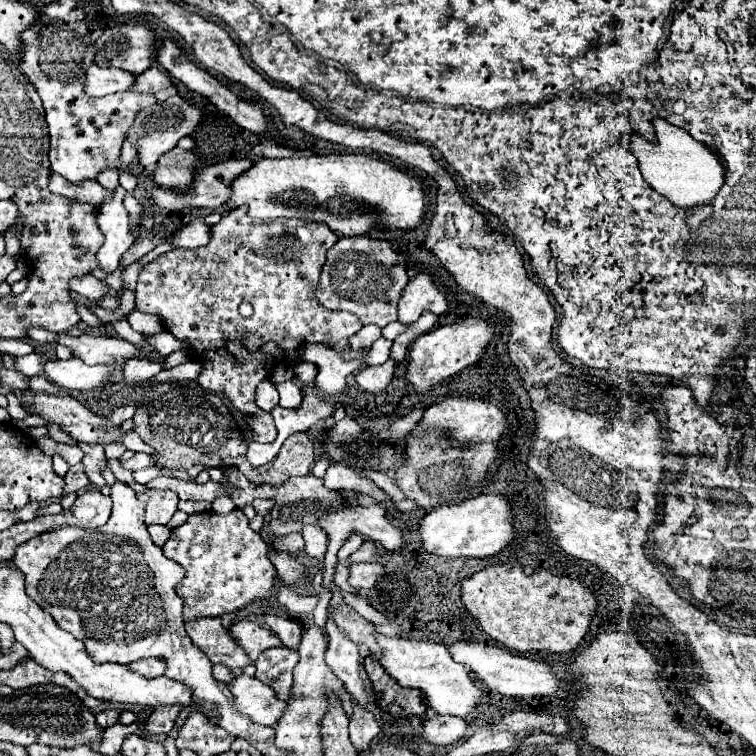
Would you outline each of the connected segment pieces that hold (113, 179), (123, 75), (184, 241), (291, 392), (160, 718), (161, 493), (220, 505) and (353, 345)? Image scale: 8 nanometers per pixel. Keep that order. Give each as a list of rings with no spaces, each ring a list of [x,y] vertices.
[[[101,170],[97,176],[97,182],[107,188],[107,190],[115,190],[117,186],[117,172],[115,170]]]
[[[91,64],[85,78],[85,92],[89,96],[107,96],[113,92],[125,92],[131,90],[137,82],[137,76],[131,72],[125,72],[121,68],[99,68],[97,64]]]
[[[201,218],[193,220],[191,224],[175,232],[175,238],[173,238],[175,248],[199,248],[209,242],[211,242],[211,228]]]
[[[293,378],[283,382],[283,384],[277,384],[277,390],[279,390],[279,396],[281,396],[279,406],[283,406],[283,408],[297,408],[301,404],[301,390],[295,384]]]
[[[181,704],[155,708],[147,718],[145,730],[151,734],[169,734],[173,730],[173,724],[175,724],[179,712],[181,712]]]
[[[149,490],[145,493],[145,522],[167,524],[177,512],[177,494],[171,490]]]
[[[219,494],[217,496],[217,500],[211,504],[211,510],[215,512],[215,514],[231,514],[233,510],[235,510],[235,504],[227,498],[227,496],[223,496],[223,494]]]
[[[363,326],[355,336],[349,338],[349,348],[355,352],[363,352],[371,348],[371,344],[381,338],[381,330],[377,326]]]

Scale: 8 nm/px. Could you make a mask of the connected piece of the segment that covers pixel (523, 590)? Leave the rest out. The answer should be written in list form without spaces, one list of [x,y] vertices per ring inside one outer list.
[[[487,566],[469,578],[463,578],[459,582],[461,586],[461,600],[465,608],[471,612],[471,616],[481,624],[483,632],[487,632],[491,638],[505,644],[509,650],[515,652],[555,652],[565,654],[581,646],[589,634],[589,626],[593,622],[593,616],[597,612],[597,594],[581,584],[579,580],[567,578],[567,576],[555,576],[549,570],[535,568],[531,574],[525,574],[525,566]]]

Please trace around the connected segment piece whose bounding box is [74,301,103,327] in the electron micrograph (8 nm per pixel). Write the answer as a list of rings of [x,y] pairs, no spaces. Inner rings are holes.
[[[74,301],[74,302],[75,302],[76,308],[77,308],[77,312],[78,312],[81,320],[85,324],[87,324],[88,326],[91,326],[91,327],[103,325],[101,323],[101,321],[98,319],[98,317],[95,316],[92,312],[90,312],[87,307],[85,307],[84,305],[82,305],[76,301]]]

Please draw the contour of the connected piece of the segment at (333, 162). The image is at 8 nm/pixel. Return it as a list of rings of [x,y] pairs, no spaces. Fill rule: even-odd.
[[[329,154],[329,156],[311,156],[311,158],[285,158],[285,160],[271,160],[271,158],[259,158],[247,172],[243,172],[233,182],[233,196],[229,198],[229,208],[237,208],[247,204],[249,216],[261,218],[261,220],[275,220],[279,216],[283,218],[303,218],[313,222],[325,222],[333,232],[341,232],[345,236],[355,234],[367,234],[373,228],[389,228],[389,230],[411,230],[415,228],[425,210],[425,194],[423,186],[409,176],[407,172],[393,168],[387,162],[375,160],[365,154]],[[345,200],[351,202],[363,202],[369,204],[371,210],[347,216],[347,210],[351,204],[345,204]]]

